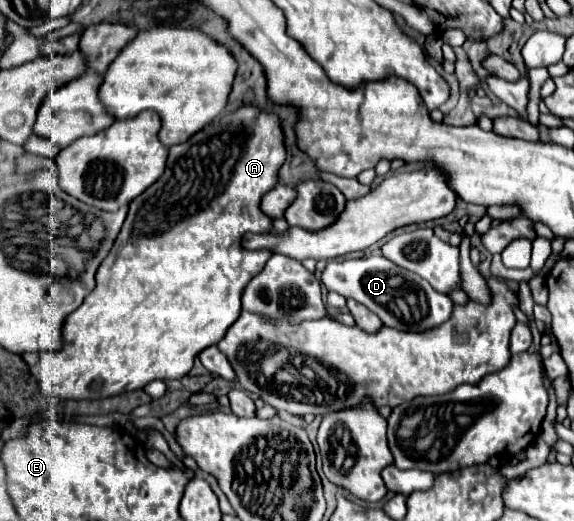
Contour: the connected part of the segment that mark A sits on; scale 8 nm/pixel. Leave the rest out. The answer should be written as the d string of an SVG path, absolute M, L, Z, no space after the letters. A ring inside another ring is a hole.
M253 107L235 109L233 113L227 113L219 117L217 121L209 123L205 129L197 131L193 137L189 137L189 141L171 147L165 173L149 189L145 189L141 197L135 197L129 203L129 213L117 235L117 241L97 271L95 289L85 297L83 305L67 317L63 325L63 349L57 353L41 353L39 365L31 367L31 373L37 377L41 391L49 397L59 397L59 399L105 399L111 395L119 395L123 391L141 389L145 387L145 383L153 379L163 379L163 381L181 379L185 373L189 373L201 349L207 349L209 345L215 345L217 341L221 341L225 331L233 325L233 321L237 321L237 317L241 315L241 293L245 285L257 273L261 273L261 269L265 267L265 261L269 261L269 257L273 255L273 251L269 249L257 249L257 251L243 249L241 239L245 233L271 233L273 231L271 219L261 211L259 205L261 205L261 197L277 185L279 169L285 163L285 157L287 157L287 151L285 151L285 135L281 129L281 119L275 113L259 111Z

